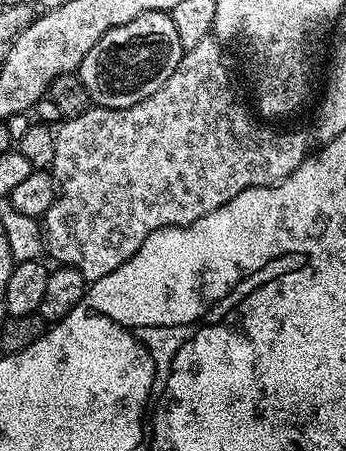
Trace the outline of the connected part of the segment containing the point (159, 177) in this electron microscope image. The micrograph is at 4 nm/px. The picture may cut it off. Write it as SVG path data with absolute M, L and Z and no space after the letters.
M210 37L199 41L199 45L188 48L182 54L175 73L171 73L171 77L167 77L167 81L163 81L163 85L159 89L155 89L155 93L151 93L151 97L147 97L127 109L111 109L93 105L79 117L64 120L56 128L55 157L51 168L51 174L55 180L55 198L43 216L43 247L47 255L49 251L50 257L57 259L53 261L79 269L79 273L83 273L86 281L107 277L107 273L119 269L119 265L123 265L123 261L132 257L139 249L139 245L143 245L145 238L151 233L155 233L155 229L185 227L189 223L199 221L199 217L227 205L227 201L231 201L231 197L239 197L239 193L252 187L275 185L279 181L291 177L291 173L295 173L295 169L299 169L299 165L311 151L308 141L297 131L276 131L273 128L276 126L266 125L252 110L244 111L237 104L237 99L233 96L233 87L229 84L229 71L225 68L225 55L221 51L224 51L222 44L218 43L216 38Z

